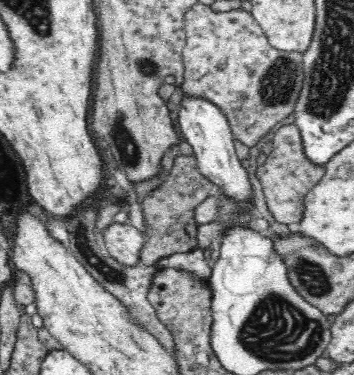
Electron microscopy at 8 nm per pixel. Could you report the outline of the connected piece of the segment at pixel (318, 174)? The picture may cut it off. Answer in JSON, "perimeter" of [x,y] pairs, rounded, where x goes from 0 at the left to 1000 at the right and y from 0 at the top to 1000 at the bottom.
{"perimeter":[[[831,331],[788,341],[768,381],[771,403],[757,413],[749,437],[729,445],[723,469],[737,485],[754,552],[777,587],[831,608],[853,581],[864,517],[915,475],[921,448],[918,440],[890,437],[867,421],[853,360]]]}

